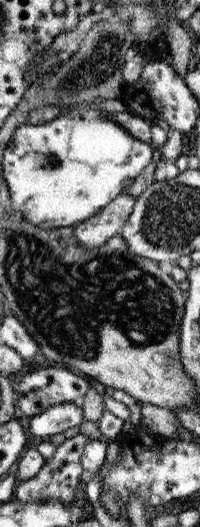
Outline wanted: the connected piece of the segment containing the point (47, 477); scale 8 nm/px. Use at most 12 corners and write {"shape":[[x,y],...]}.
{"shape":[[79,432],[61,443],[16,501],[74,501],[83,450]]}

